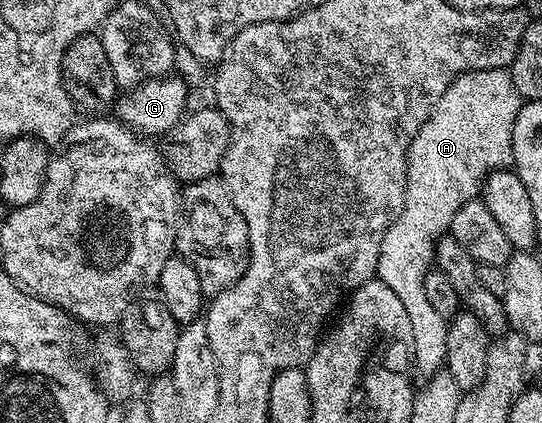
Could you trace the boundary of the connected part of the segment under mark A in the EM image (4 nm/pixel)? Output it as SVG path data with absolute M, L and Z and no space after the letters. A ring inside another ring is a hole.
M509 70L457 75L408 149L404 205L380 241L376 278L396 293L408 313L419 376L429 377L443 370L448 349L448 320L428 305L424 294L426 275L434 267L434 244L449 232L452 217L462 206L479 198L489 175L513 164L512 129L523 102Z

